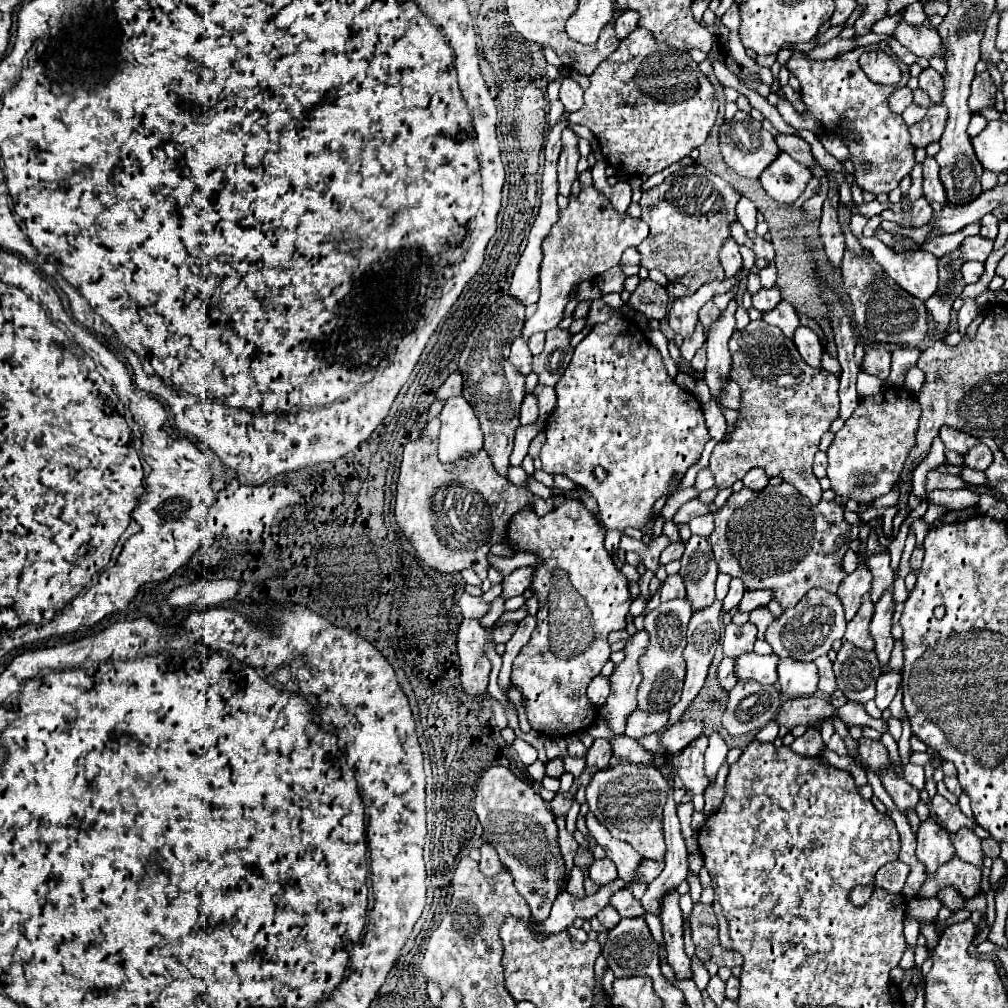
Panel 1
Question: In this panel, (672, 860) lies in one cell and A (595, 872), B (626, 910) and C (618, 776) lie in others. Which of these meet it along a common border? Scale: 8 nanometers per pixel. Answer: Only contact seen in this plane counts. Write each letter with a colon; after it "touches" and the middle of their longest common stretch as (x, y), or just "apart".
A: apart
B: touches (642, 907)
C: touches (662, 826)

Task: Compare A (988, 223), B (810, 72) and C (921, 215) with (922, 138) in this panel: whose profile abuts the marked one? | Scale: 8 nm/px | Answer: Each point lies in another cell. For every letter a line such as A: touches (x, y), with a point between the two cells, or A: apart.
A: apart
B: touches (910, 138)
C: apart

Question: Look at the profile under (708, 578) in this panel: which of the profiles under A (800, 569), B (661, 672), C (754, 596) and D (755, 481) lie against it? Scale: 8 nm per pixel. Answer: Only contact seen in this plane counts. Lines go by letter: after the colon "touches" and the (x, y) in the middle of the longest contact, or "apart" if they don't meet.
A: touches (713, 554)
B: touches (690, 604)
C: apart
D: apart

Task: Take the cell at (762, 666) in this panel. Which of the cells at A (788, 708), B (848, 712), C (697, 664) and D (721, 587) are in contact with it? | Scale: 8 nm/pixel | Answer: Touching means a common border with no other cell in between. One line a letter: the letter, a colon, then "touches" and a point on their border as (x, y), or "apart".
A: apart
B: apart
C: apart
D: apart

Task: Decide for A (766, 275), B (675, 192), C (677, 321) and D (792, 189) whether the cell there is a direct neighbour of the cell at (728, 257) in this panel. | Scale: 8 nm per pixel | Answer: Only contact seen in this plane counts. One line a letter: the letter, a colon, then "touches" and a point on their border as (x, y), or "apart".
A: apart
B: touches (718, 256)
C: touches (734, 274)
D: apart

